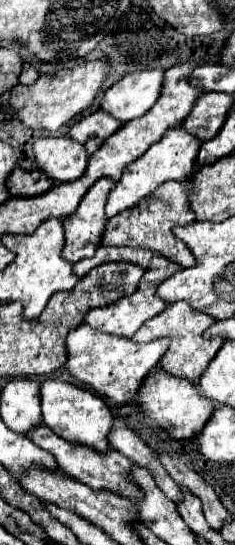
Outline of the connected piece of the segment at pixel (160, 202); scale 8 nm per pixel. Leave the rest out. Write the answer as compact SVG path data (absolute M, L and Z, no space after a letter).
M190 181L182 183L164 183L158 187L152 195L142 199L136 207L130 207L116 217L112 217L104 229L102 245L130 245L130 247L144 247L162 253L164 257L172 259L174 263L182 267L194 267L194 255L192 251L182 243L174 241L172 229L176 225L190 225L196 221L194 211L190 209Z

